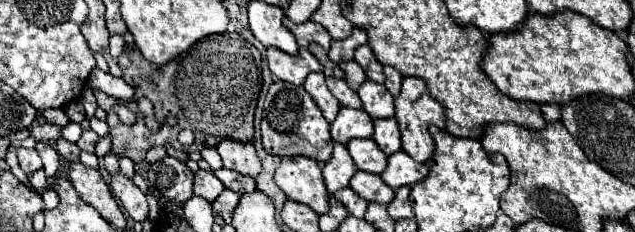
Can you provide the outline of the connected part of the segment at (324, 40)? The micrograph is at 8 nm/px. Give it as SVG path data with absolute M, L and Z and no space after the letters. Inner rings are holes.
M284 16L284 26L296 36L296 42L298 42L298 46L308 46L310 42L318 42L324 50L328 50L330 48L330 34L324 30L324 26L320 26L320 24L314 24L314 22L304 22L304 24L294 24L292 20L288 20L286 16Z

